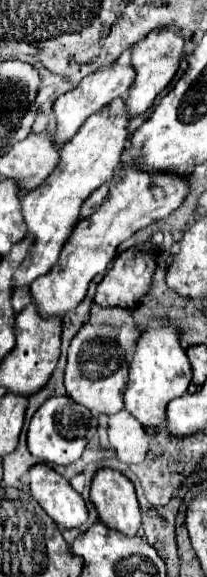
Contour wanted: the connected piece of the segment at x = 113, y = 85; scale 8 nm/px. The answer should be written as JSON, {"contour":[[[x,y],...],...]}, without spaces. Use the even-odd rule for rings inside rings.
{"contour":[[[113,62],[111,66],[107,66],[105,70],[97,70],[89,76],[85,76],[77,88],[69,90],[67,94],[59,96],[55,100],[55,116],[57,116],[57,136],[55,136],[55,146],[61,148],[67,140],[71,140],[75,136],[75,132],[81,128],[81,124],[97,110],[101,110],[103,106],[107,106],[113,98],[119,96],[127,96],[127,90],[131,86],[131,82],[135,80],[135,68],[131,64],[117,64]]]}

